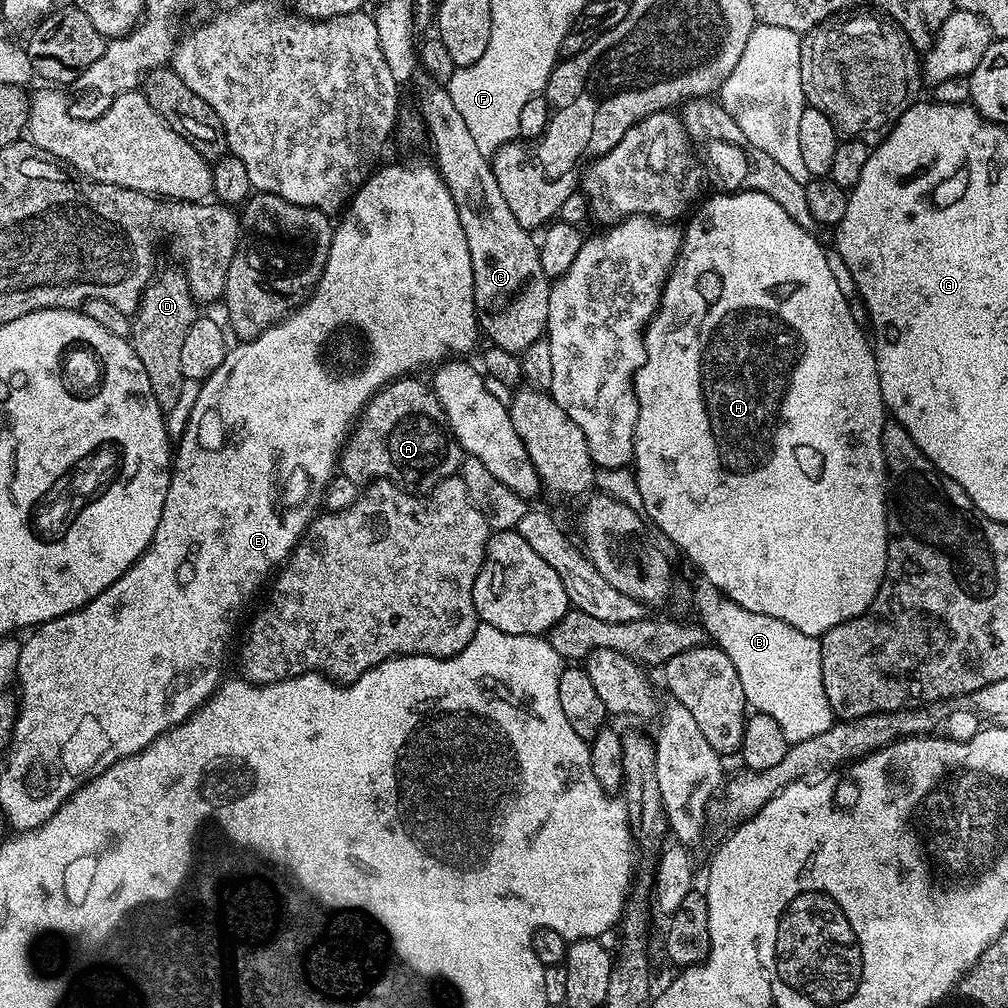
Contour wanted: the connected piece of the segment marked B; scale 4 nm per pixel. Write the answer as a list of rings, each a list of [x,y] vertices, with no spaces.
[[[700,578],[697,581],[696,589],[692,592],[692,600],[696,603],[697,614],[700,615],[697,616],[698,622],[708,632],[709,641],[715,647],[721,648],[726,654],[726,658],[730,658],[730,662],[734,662],[734,670],[738,670],[738,682],[742,682],[742,694],[747,707],[762,714],[770,714],[770,718],[774,718],[774,722],[778,722],[778,727],[782,729],[782,734],[786,734],[789,745],[806,742],[806,738],[818,738],[818,734],[826,734],[826,730],[832,728],[834,717],[830,710],[830,702],[826,698],[826,690],[822,686],[822,656],[819,639],[810,634],[802,634],[802,630],[794,630],[794,626],[790,626],[778,618],[770,618],[766,614],[754,614],[754,610],[746,610],[746,606],[738,606],[738,602],[734,602],[728,596],[722,595],[708,580]]]

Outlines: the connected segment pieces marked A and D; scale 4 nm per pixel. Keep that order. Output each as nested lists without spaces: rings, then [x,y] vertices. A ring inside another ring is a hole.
[[[397,378],[392,381],[391,384],[385,384],[375,396],[369,400],[368,404],[364,408],[363,412],[360,413],[349,437],[344,441],[344,447],[340,453],[338,461],[338,472],[339,475],[350,478],[350,481],[354,482],[359,486],[367,486],[374,480],[390,480],[393,482],[399,482],[404,486],[412,486],[415,480],[420,480],[419,491],[427,494],[435,488],[438,482],[442,482],[448,476],[455,476],[460,471],[460,465],[462,463],[462,451],[460,444],[455,440],[454,434],[451,432],[451,428],[448,425],[446,414],[443,412],[443,407],[439,404],[438,398],[432,392],[431,387],[427,383],[424,384],[420,380],[412,380],[416,378]]]
[[[173,268],[165,272],[157,271],[153,275],[152,282],[142,294],[140,305],[131,317],[130,343],[136,351],[138,362],[142,362],[142,370],[146,370],[146,378],[150,378],[150,390],[154,390],[160,411],[165,414],[174,410],[182,394],[185,381],[181,361],[182,341],[186,338],[186,330],[190,330],[190,326],[198,319],[198,305],[190,294],[188,280],[183,271]]]

